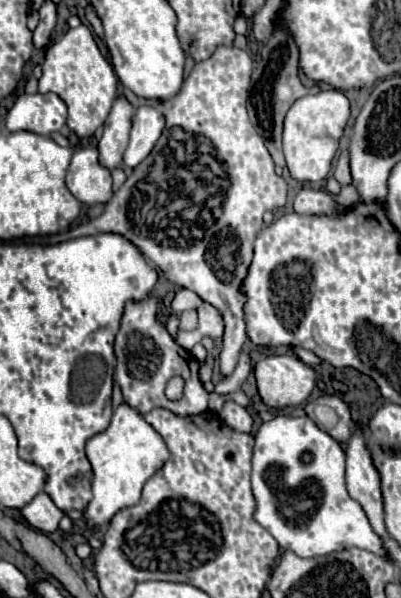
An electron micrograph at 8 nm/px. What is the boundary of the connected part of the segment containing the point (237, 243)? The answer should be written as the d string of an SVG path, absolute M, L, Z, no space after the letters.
M219 46L219 50L215 50L209 60L195 64L179 94L175 94L161 106L167 124L155 148L141 164L137 164L127 174L127 180L123 182L119 192L107 202L105 212L93 218L89 224L79 224L43 242L59 244L65 240L93 236L101 232L127 238L165 274L167 280L181 288L193 290L195 294L199 294L201 300L211 302L215 308L221 310L225 320L225 336L219 350L219 368L223 376L233 374L241 354L241 346L247 340L243 322L245 298L243 294L239 294L239 286L243 274L247 274L247 266L251 264L251 246L255 234L263 228L263 212L273 210L275 206L285 206L287 198L287 184L275 174L271 154L267 154L263 140L259 138L259 134L255 134L255 128L251 126L245 110L251 70L251 58L247 56L247 52L235 46Z

